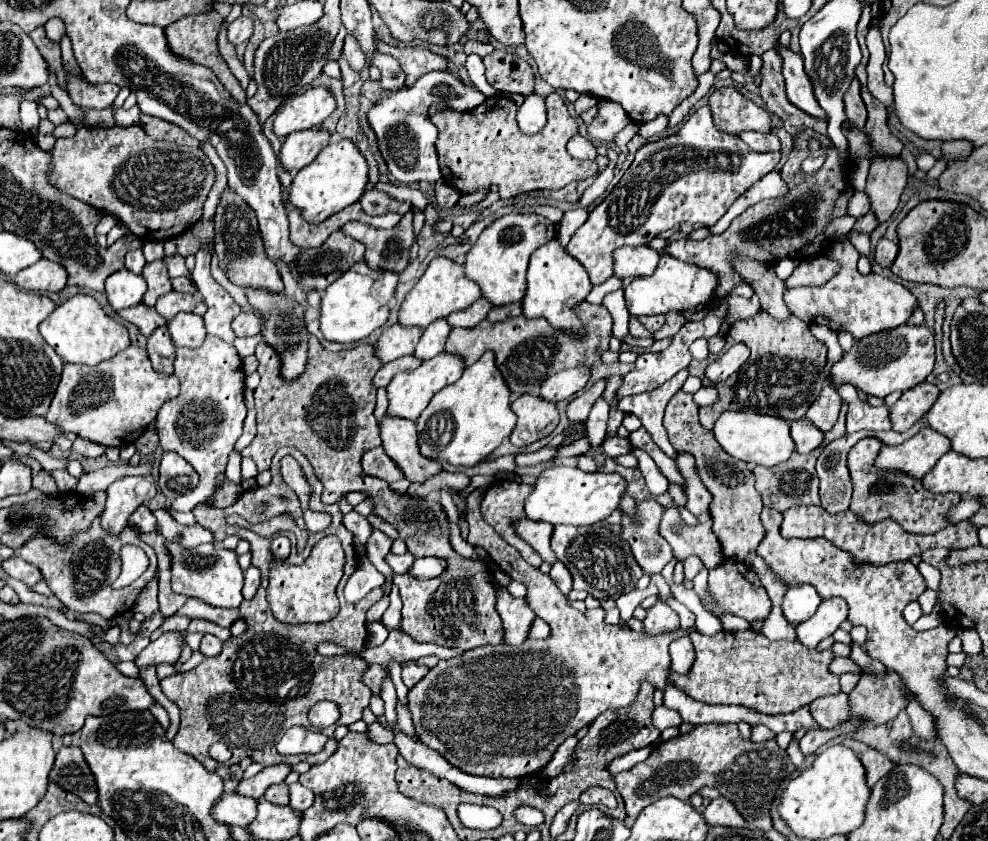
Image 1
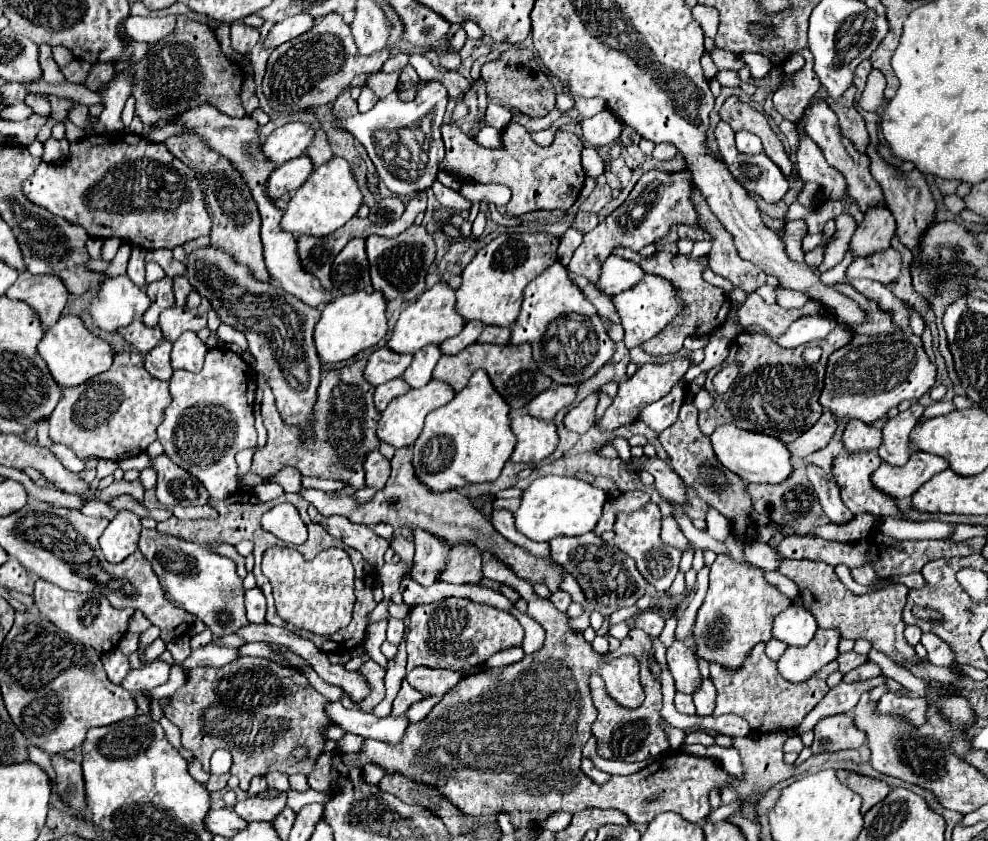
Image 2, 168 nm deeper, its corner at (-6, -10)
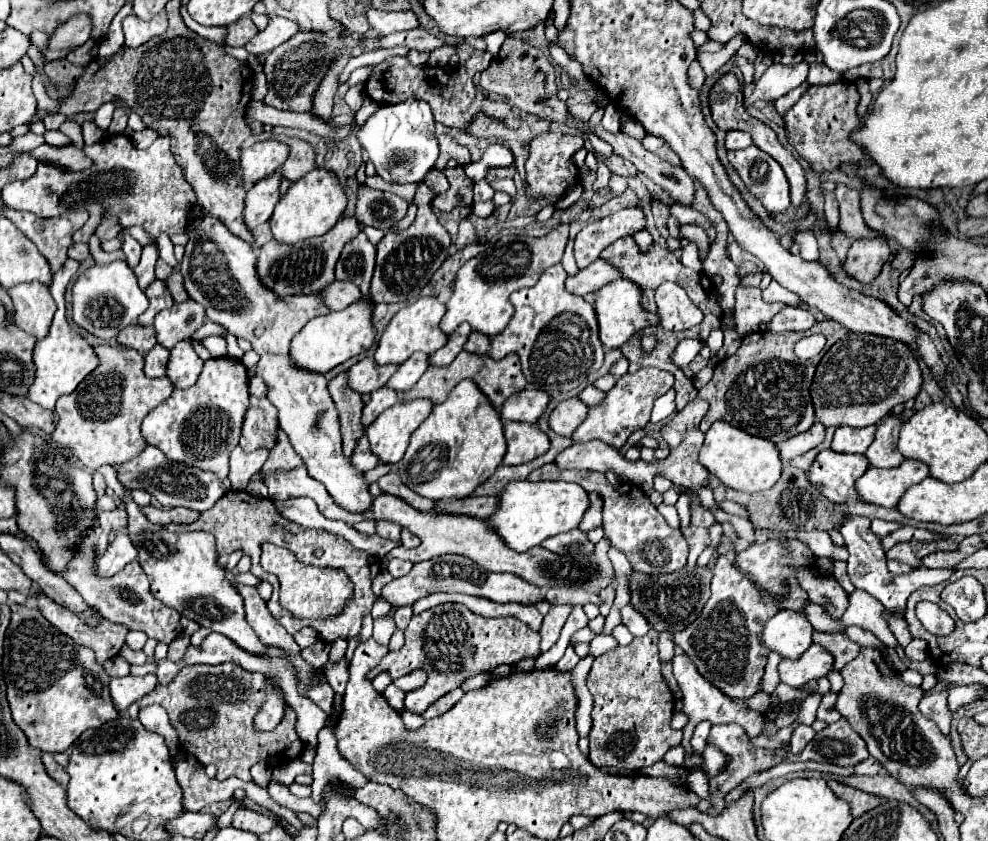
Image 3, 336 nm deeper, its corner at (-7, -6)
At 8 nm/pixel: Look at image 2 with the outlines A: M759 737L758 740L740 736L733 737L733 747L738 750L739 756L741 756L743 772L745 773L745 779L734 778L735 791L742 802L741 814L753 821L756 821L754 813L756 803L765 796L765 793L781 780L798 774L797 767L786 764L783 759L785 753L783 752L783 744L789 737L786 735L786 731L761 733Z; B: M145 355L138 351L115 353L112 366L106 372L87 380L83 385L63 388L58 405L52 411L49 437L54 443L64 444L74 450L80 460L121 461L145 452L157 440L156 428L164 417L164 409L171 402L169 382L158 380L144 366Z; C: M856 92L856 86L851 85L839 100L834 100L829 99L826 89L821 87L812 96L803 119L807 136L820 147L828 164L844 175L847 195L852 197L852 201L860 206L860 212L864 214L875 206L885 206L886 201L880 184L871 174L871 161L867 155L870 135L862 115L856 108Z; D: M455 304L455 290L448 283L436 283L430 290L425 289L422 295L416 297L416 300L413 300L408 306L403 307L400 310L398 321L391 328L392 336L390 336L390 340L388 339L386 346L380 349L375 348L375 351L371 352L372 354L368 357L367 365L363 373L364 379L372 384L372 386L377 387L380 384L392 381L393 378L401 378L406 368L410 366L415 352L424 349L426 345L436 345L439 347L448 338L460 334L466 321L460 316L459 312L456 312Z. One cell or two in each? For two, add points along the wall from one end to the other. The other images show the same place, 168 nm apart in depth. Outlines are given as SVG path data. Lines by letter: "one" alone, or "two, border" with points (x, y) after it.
A: one
B: one
C: two, border (808, 106), (816, 100), (822, 100), (835, 115), (840, 132), (859, 151), (866, 154)
D: two, border (384, 347), (398, 353), (409, 353), (412, 355)

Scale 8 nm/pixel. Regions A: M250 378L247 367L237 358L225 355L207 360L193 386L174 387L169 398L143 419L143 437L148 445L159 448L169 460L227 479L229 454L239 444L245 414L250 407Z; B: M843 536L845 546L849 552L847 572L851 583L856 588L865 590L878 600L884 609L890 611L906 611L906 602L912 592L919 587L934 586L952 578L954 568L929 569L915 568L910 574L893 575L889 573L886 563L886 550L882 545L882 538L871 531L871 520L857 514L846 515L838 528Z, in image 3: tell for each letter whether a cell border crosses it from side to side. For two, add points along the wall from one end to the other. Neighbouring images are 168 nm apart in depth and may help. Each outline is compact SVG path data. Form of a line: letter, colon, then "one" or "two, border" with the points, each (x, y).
A: one
B: one

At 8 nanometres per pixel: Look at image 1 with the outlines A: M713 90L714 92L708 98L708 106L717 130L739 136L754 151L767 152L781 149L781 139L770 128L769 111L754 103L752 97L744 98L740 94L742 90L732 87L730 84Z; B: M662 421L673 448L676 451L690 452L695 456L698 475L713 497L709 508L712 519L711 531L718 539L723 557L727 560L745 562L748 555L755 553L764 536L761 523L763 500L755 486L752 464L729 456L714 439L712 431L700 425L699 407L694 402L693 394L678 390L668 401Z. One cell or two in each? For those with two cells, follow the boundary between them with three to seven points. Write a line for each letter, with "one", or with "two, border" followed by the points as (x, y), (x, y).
A: two, border (771, 132), (745, 130), (738, 135)
B: one

